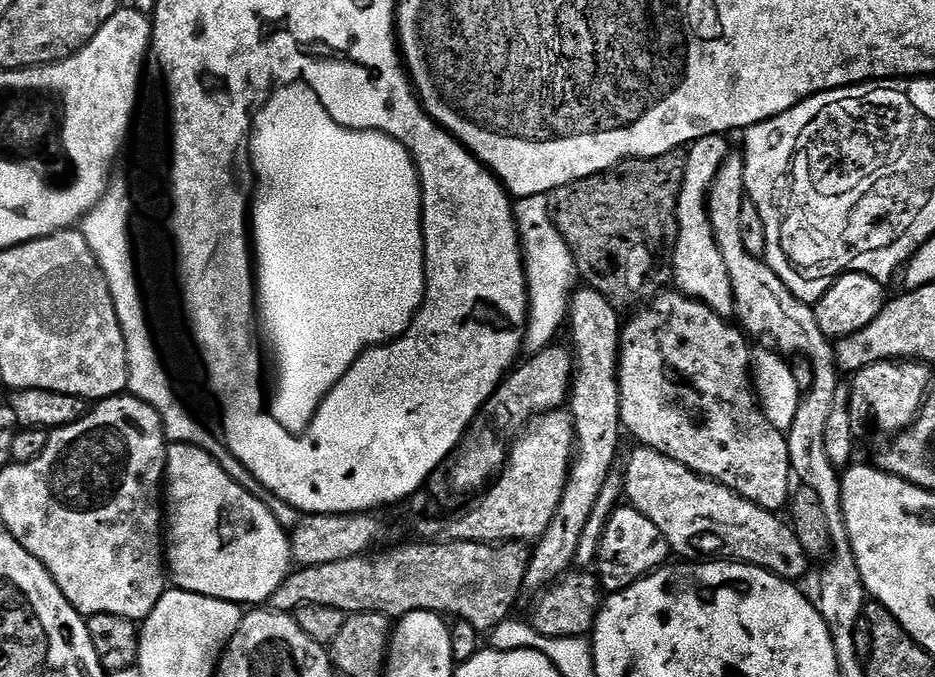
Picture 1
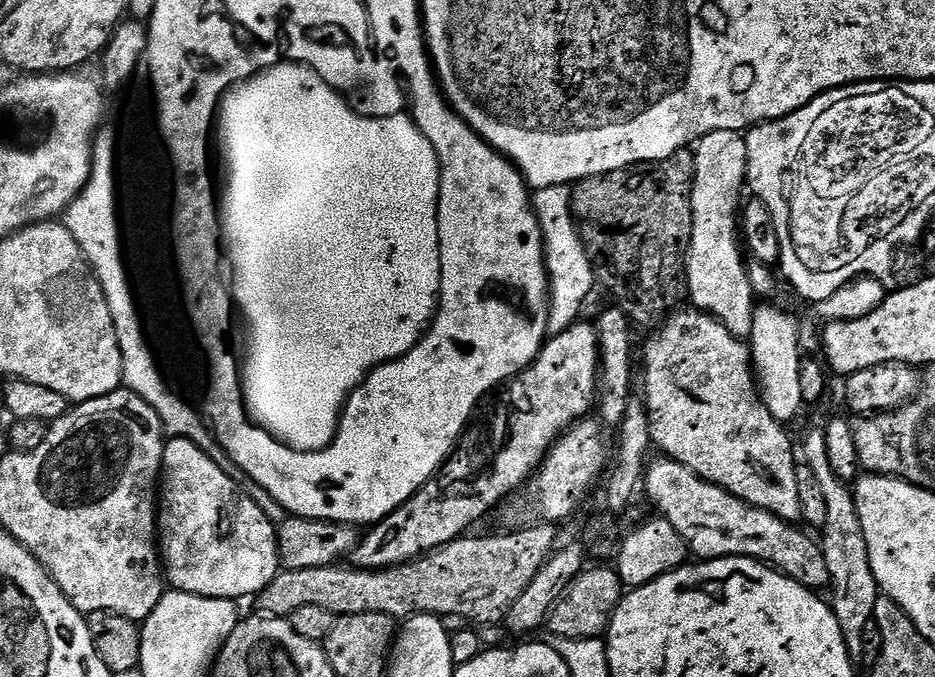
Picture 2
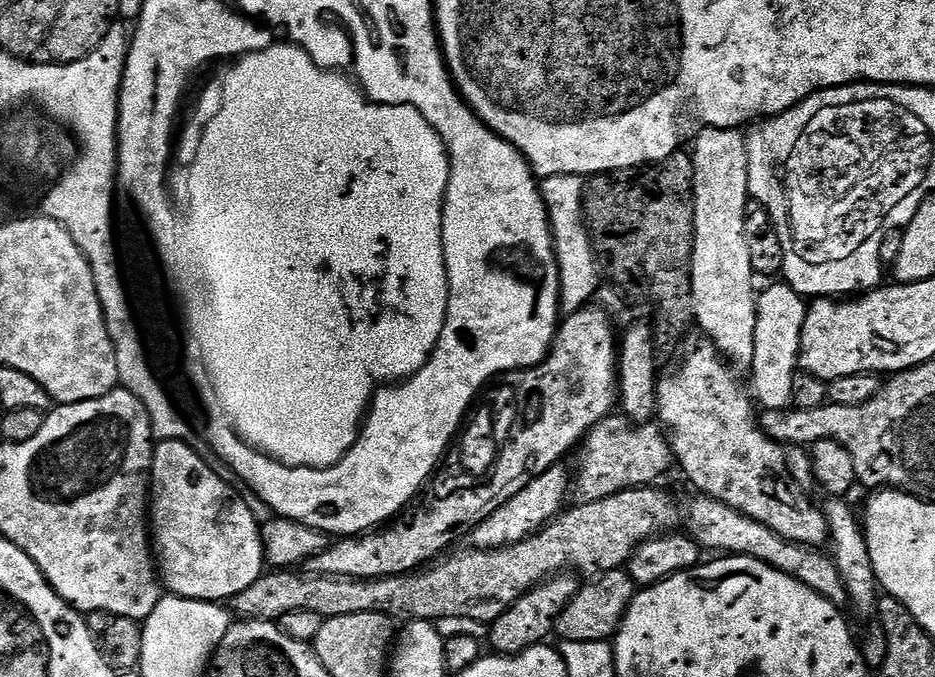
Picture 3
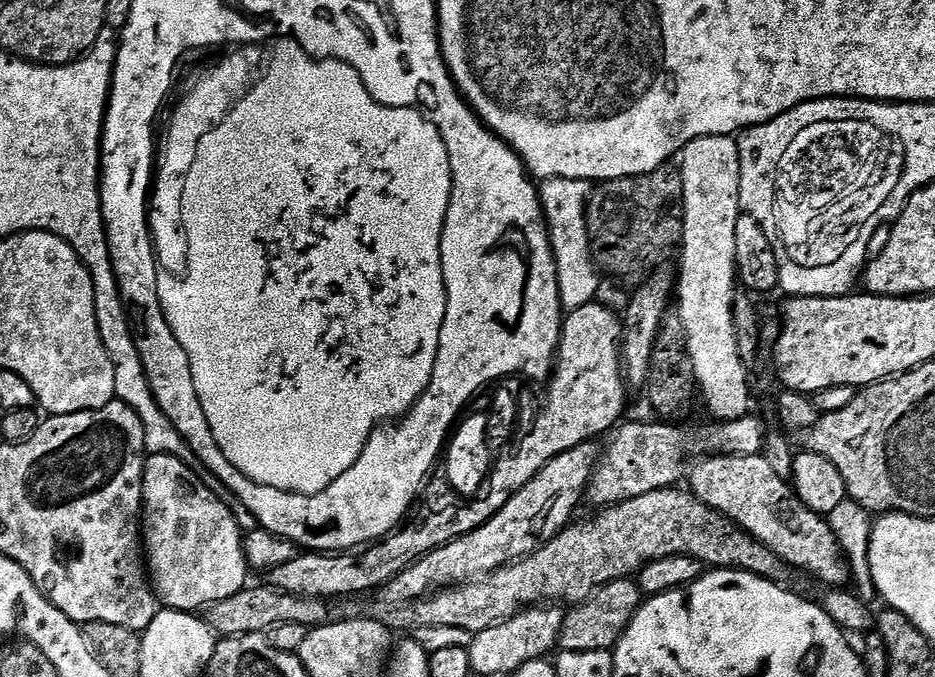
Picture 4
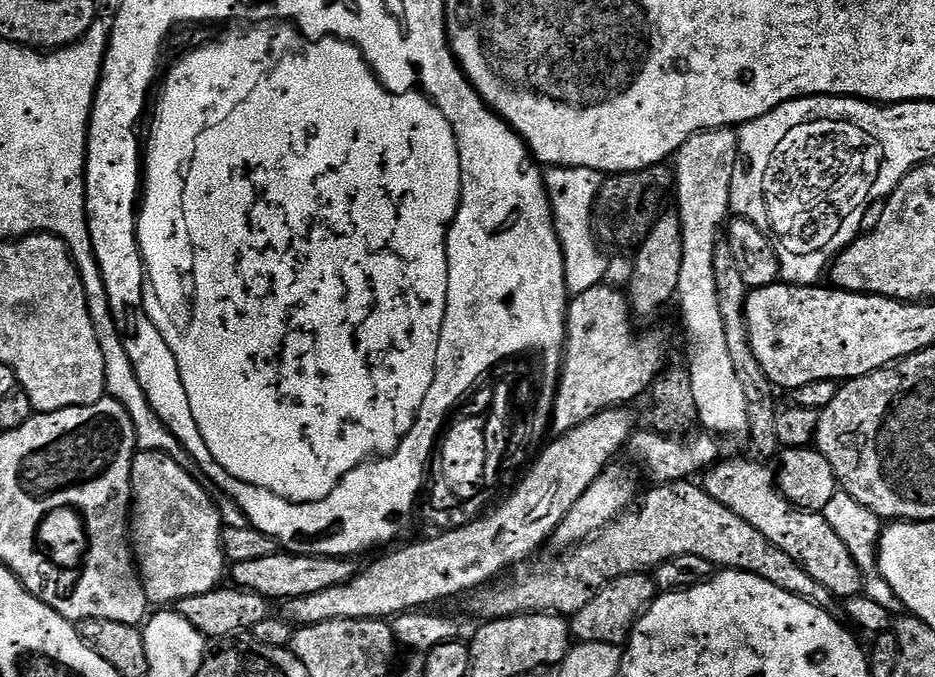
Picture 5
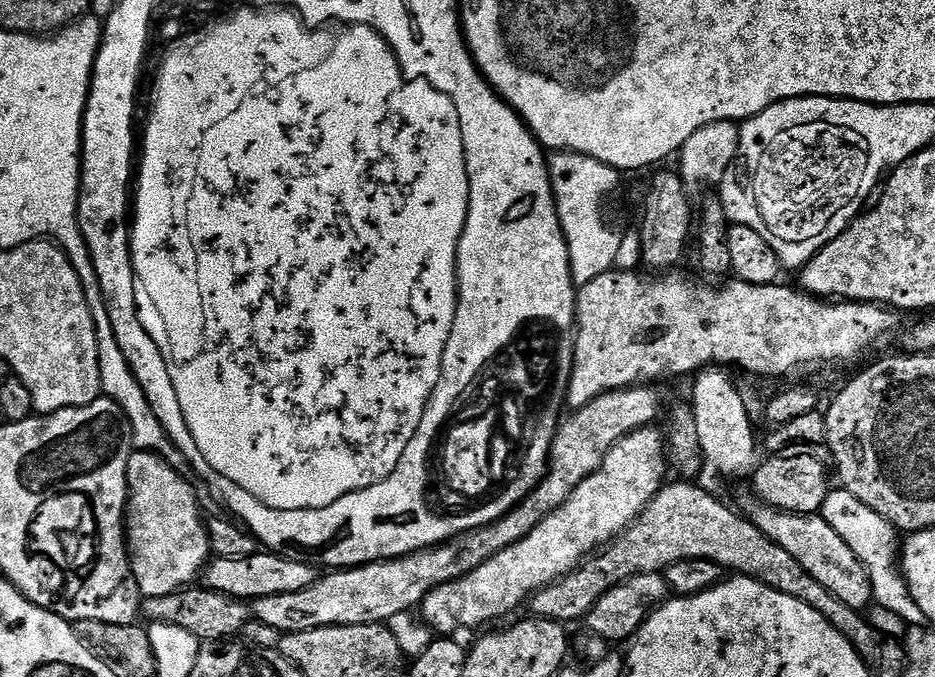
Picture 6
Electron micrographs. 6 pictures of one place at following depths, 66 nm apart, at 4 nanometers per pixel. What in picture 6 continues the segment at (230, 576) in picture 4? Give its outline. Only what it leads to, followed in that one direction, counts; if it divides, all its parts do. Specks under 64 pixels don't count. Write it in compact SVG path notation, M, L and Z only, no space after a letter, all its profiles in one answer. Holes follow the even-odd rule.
M133 451L128 463L128 507L126 509L126 543L132 573L140 587L141 597L165 596L181 591L203 573L209 559L208 529L200 517L200 504L189 481L177 474L162 458L152 452Z

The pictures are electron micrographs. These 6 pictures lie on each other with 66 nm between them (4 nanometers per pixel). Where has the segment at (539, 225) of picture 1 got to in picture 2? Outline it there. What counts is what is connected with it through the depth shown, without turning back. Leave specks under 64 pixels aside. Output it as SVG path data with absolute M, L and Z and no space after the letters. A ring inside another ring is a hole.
M563 184L537 188L531 193L530 203L536 221L540 224L548 271L548 331L552 334L564 332L571 324L581 319L580 311L583 310L592 288L597 287L596 275L592 272L592 263L588 261L588 255L584 252L584 243L580 241L580 233L572 215L571 191Z

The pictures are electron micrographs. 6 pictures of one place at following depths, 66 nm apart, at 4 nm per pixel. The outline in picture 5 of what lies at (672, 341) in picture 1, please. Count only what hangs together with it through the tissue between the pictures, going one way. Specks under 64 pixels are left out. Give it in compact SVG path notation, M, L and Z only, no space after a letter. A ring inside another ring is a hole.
M725 459L723 462L717 463L705 475L709 476L702 480L702 487L710 494L710 498L714 498L714 502L722 502L722 506L726 506L726 510L734 510L734 514L738 514L738 518L742 518L742 522L750 522L750 526L754 526L754 530L758 530L758 534L762 534L762 538L766 538L774 546L778 546L783 552L790 554L790 558L794 558L794 562L798 562L798 566L802 566L802 570L806 570L806 574L810 574L810 578L814 578L814 582L821 584L833 598L840 598L840 596L851 598L861 595L864 591L864 575L858 562L851 556L845 542L838 538L826 518L818 512L795 508L776 487L773 469L755 459L747 459L728 461Z

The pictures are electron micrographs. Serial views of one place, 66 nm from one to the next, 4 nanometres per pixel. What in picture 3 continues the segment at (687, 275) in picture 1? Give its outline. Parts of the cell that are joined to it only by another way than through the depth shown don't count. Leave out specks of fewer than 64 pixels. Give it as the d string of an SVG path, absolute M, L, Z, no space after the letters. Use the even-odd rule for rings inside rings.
M706 128L690 148L694 178L694 234L692 235L692 315L717 353L737 373L747 373L754 362L754 273L744 237L748 190L748 141L740 128Z

